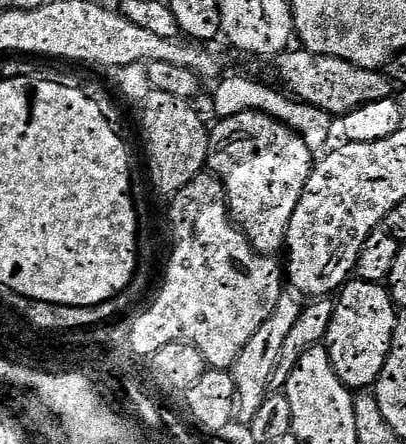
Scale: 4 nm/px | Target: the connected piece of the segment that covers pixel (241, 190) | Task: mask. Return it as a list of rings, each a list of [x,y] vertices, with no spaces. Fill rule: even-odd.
[[[242,111],[233,115],[225,114],[224,120],[208,133],[207,170],[224,185],[224,198],[233,223],[243,231],[256,251],[279,252],[284,245],[284,233],[290,217],[304,192],[306,181],[314,166],[314,151],[286,125],[263,115],[260,111]]]

